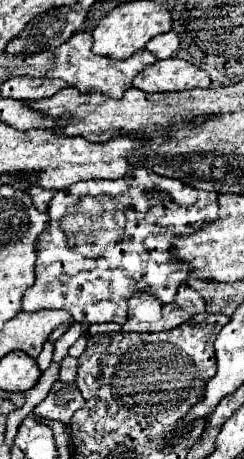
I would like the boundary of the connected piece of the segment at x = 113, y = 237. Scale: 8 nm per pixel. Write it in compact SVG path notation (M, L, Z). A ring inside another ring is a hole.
M136 168L136 172L130 172L130 176L122 180L86 180L56 192L48 206L50 228L38 238L38 280L24 292L22 310L60 308L68 310L76 322L124 324L128 298L138 290L154 294L160 302L172 302L186 276L176 276L180 266L170 260L170 240L178 234L194 232L202 220L216 220L216 198L218 194L214 192L190 188L180 180L158 176L146 168ZM150 188L166 188L174 200L150 200Z

